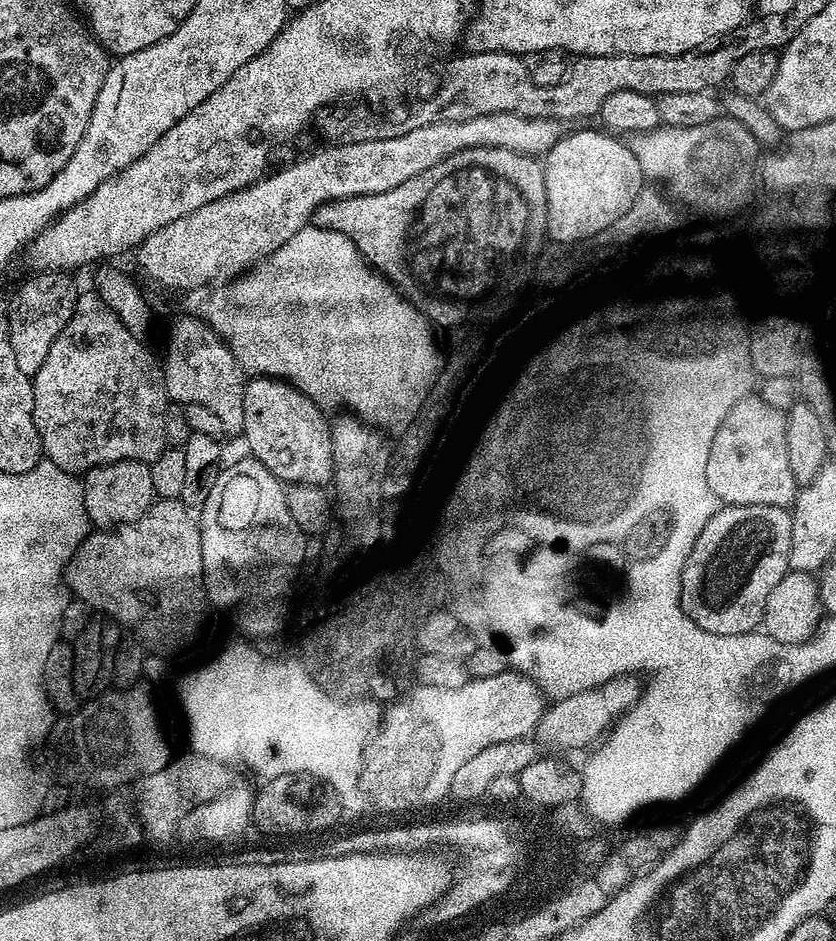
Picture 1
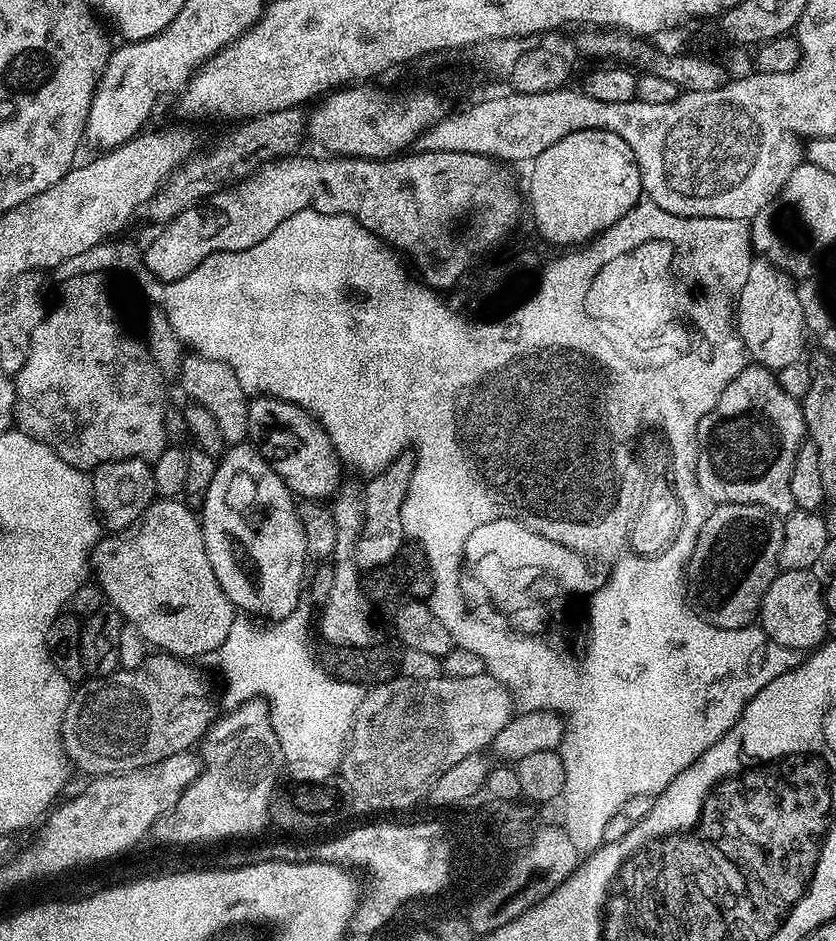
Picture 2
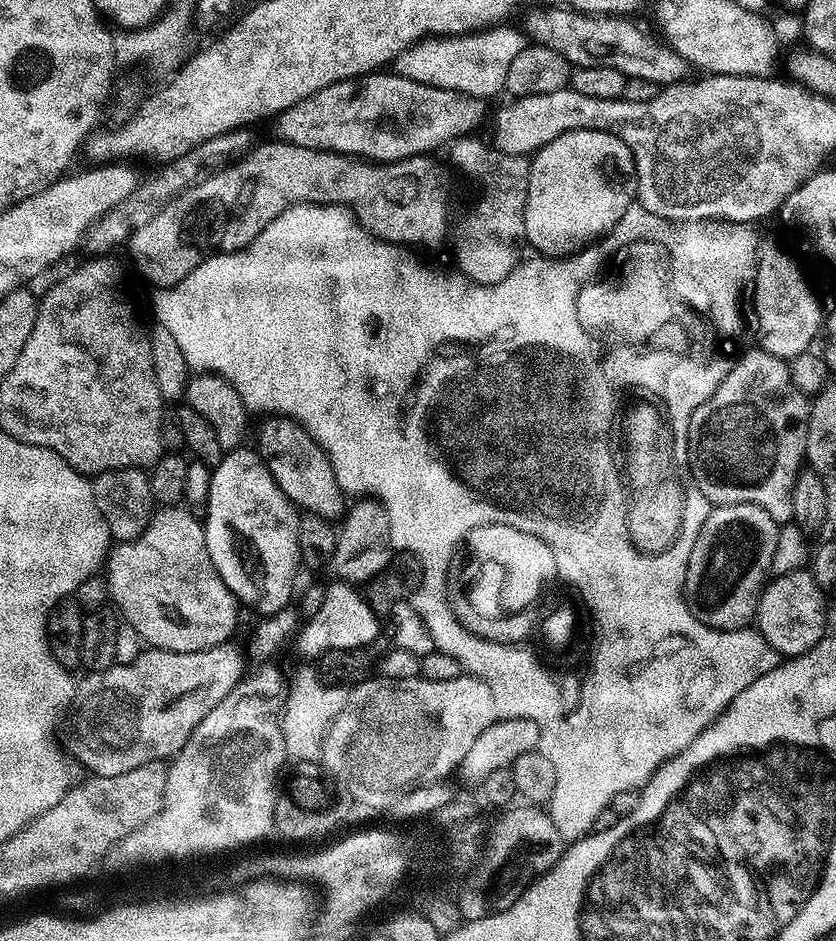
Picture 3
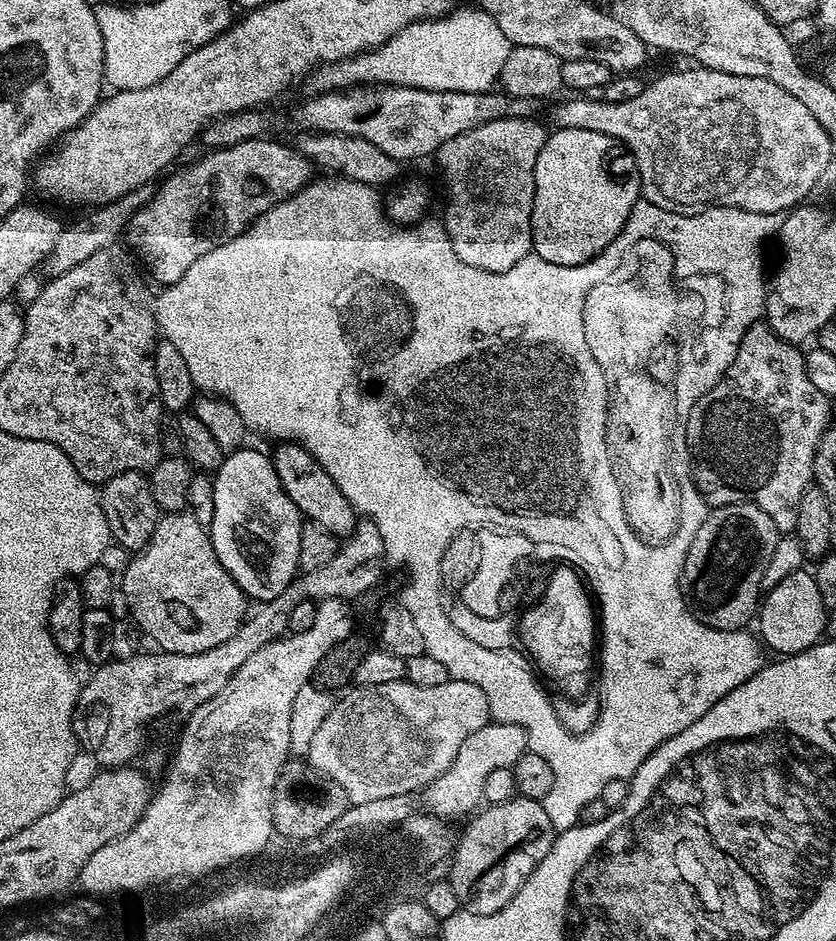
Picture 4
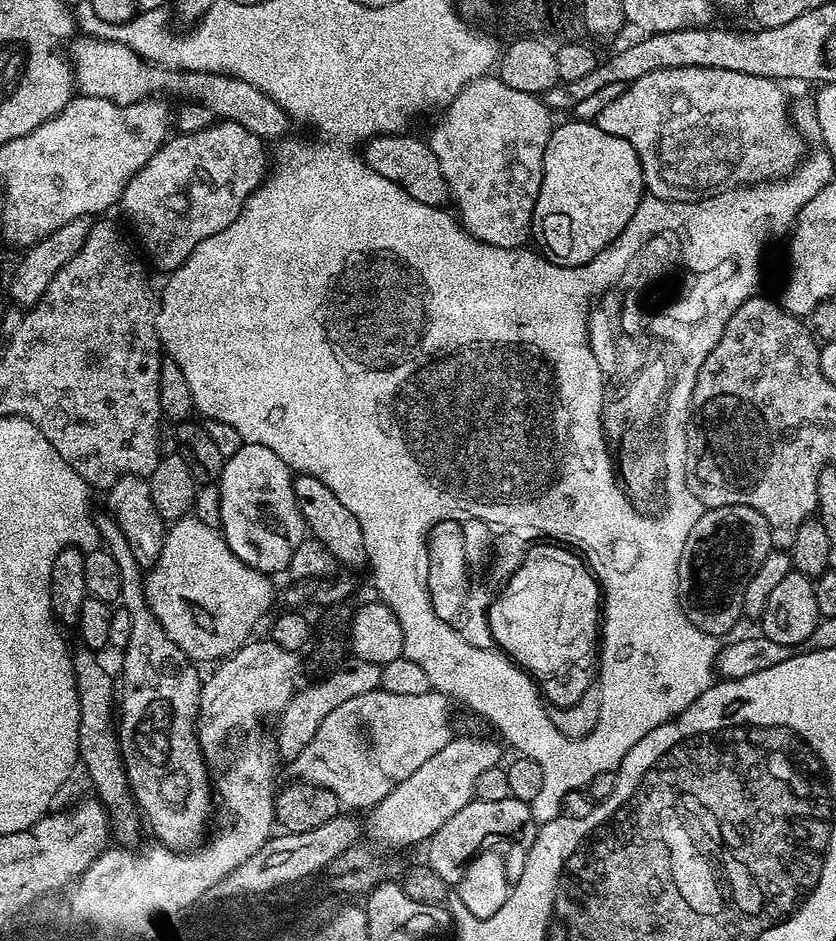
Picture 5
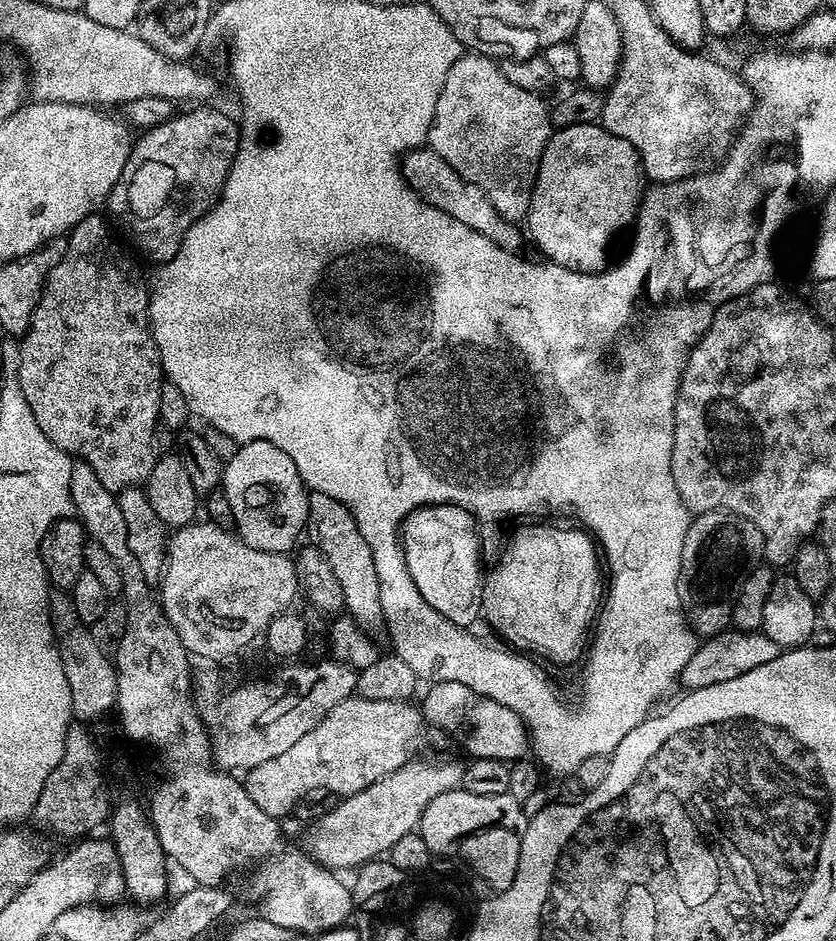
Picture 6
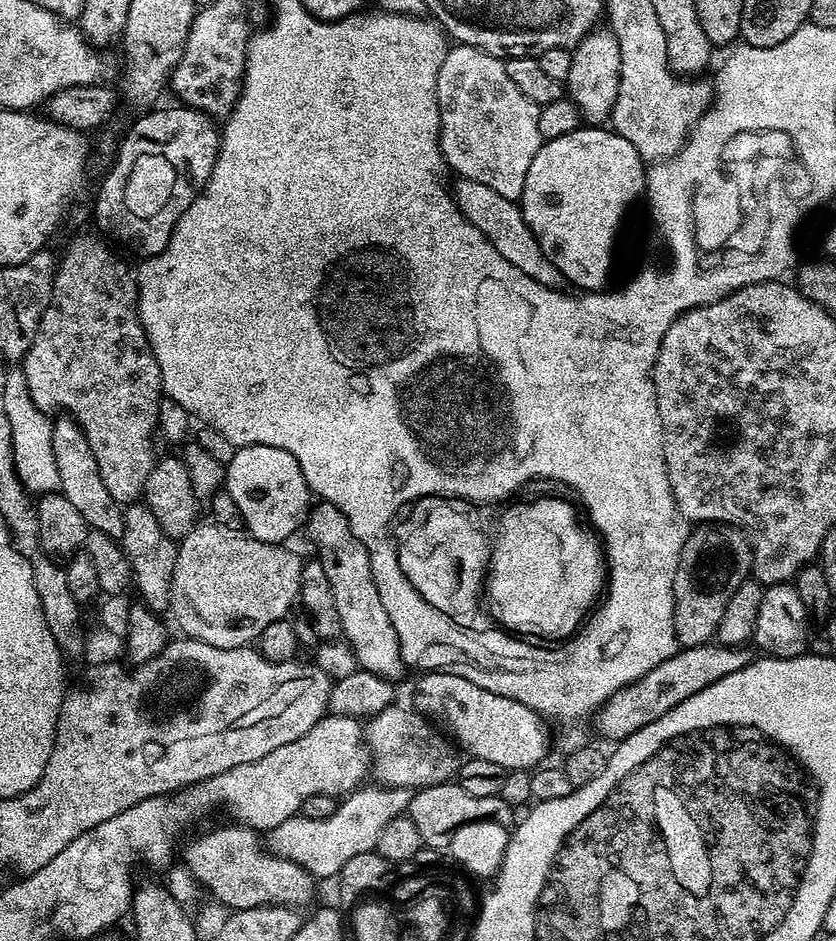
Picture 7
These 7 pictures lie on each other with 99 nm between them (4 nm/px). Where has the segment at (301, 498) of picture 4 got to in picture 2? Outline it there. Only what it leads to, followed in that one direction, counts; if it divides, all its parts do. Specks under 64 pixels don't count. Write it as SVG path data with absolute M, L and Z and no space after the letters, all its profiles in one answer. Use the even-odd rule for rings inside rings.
M276 396L249 399L248 434L253 441L264 440L258 444L260 455L272 467L274 474L282 478L293 497L324 502L337 495L341 487L342 461L324 427L305 408Z

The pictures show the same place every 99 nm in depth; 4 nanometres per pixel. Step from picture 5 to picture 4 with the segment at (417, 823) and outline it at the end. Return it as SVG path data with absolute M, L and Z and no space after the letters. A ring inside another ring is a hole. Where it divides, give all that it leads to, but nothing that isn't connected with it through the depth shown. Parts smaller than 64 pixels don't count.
M489 722L482 726L482 730L474 730L466 742L462 742L462 748L458 750L456 761L438 778L429 782L423 789L424 804L433 816L454 818L452 816L464 816L475 813L481 807L484 795L482 785L493 770L511 768L522 758L522 754L528 751L528 739L517 724L498 724Z

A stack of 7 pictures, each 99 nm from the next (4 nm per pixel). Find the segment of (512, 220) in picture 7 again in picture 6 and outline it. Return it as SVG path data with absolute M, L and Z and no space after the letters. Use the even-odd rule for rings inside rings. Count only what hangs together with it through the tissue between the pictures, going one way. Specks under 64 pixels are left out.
M421 146L413 148L404 154L400 162L400 169L414 191L419 194L428 205L442 210L455 221L472 230L477 230L483 237L494 242L495 245L508 252L520 250L523 233L513 221L502 218L497 208L490 202L488 195L480 187L474 186L473 183L466 182L452 166L445 162L436 151L430 146Z

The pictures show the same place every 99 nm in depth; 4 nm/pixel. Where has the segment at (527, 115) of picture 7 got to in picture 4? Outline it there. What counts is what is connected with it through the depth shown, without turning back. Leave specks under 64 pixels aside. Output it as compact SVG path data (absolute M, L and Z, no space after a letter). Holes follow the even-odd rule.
M506 117L498 121L491 121L486 125L480 125L476 129L467 130L465 133L458 134L457 137L450 138L434 153L434 160L440 163L440 168L444 171L444 188L448 191L448 201L444 204L444 217L442 217L444 229L454 246L454 254L458 254L458 258L462 258L462 262L466 262L470 266L478 266L478 270L505 272L510 270L510 266L514 266L514 262L518 262L523 256L532 252L532 207L536 189L532 171L546 139L546 131L544 132L543 126L536 123L540 122L522 117Z

